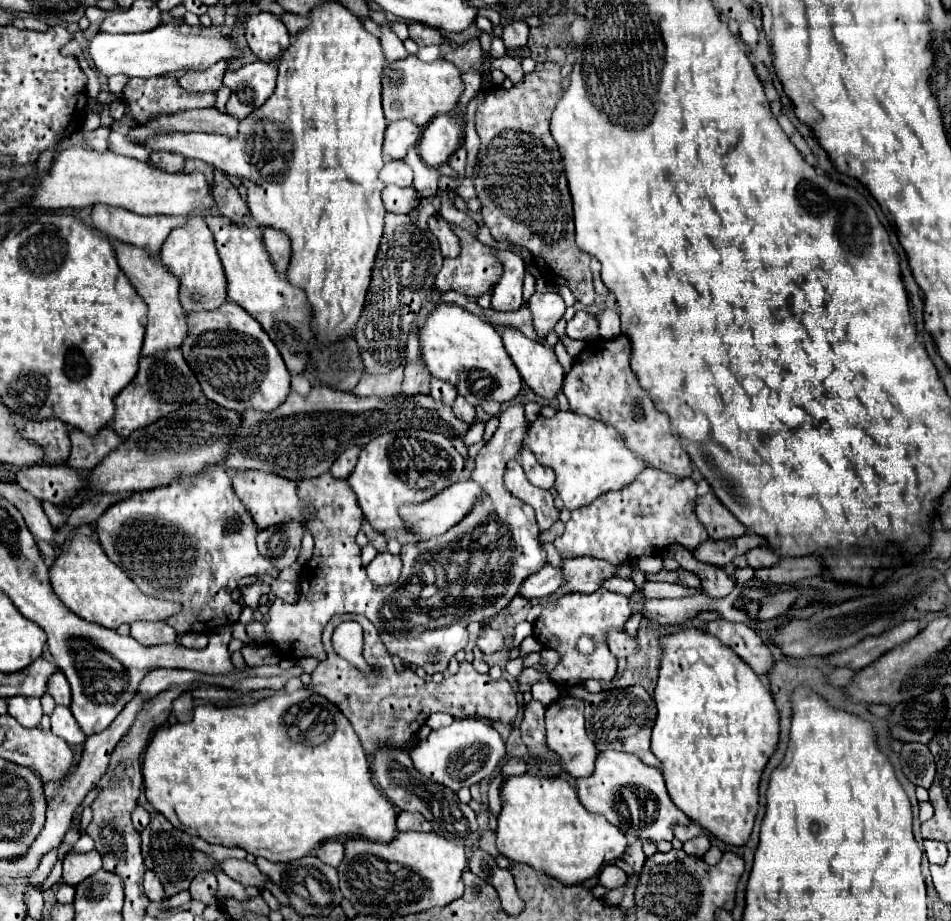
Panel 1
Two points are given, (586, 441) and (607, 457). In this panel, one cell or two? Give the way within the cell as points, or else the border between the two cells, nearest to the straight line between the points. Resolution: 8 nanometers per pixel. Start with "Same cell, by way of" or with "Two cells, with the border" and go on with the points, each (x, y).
Same cell, by way of (597, 446)

